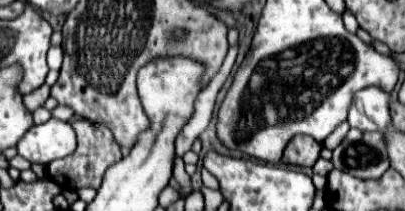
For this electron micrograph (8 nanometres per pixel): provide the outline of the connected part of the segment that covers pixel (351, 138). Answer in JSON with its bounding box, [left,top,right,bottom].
[333,129,389,179]

